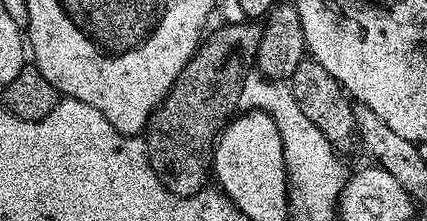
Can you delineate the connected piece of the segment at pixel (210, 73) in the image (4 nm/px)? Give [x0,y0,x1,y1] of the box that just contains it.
[145,23,263,196]

